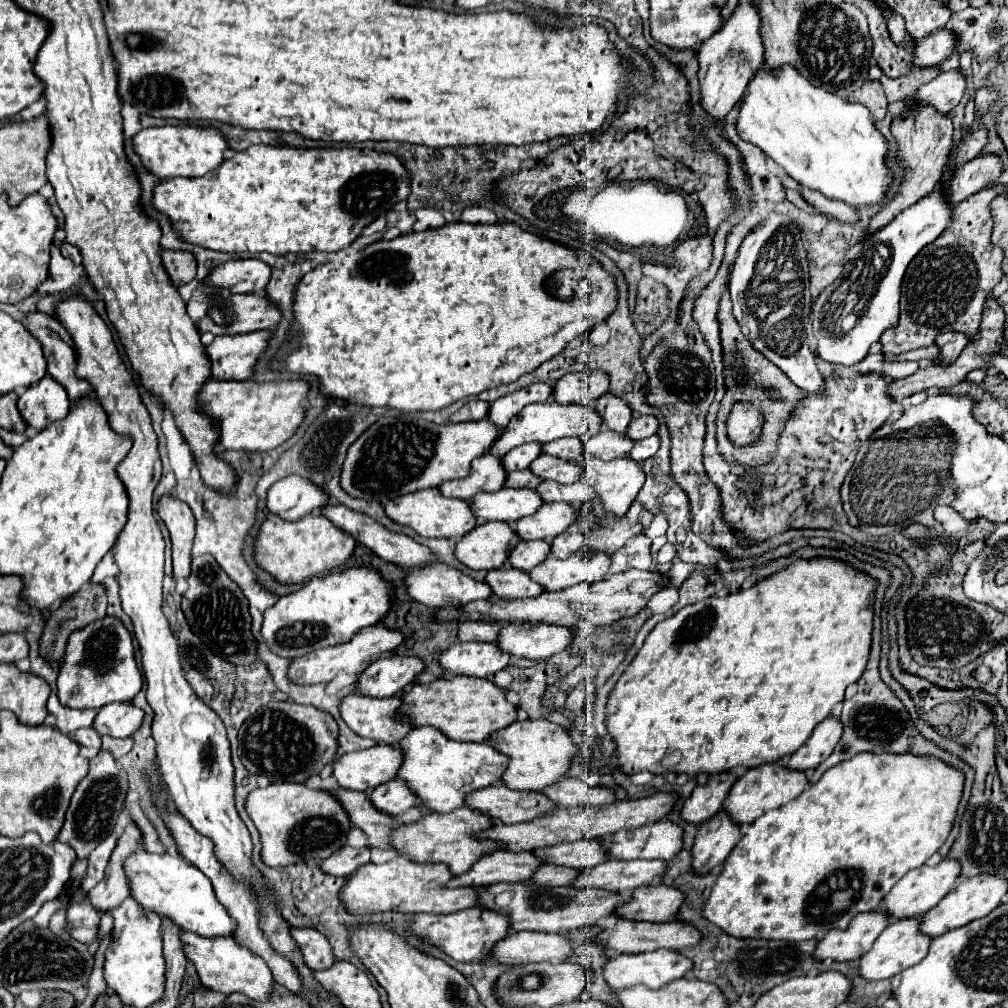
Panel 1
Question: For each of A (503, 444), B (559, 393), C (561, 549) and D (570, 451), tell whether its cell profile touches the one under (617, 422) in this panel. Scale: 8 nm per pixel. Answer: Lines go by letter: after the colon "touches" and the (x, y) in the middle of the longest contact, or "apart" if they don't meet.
A: touches (598, 414)
B: touches (598, 398)
C: apart
D: apart

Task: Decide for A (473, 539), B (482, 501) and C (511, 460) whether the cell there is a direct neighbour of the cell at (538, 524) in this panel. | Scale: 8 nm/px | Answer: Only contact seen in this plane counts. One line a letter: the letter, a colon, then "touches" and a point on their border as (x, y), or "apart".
A: touches (516, 533)
B: touches (527, 515)
C: apart

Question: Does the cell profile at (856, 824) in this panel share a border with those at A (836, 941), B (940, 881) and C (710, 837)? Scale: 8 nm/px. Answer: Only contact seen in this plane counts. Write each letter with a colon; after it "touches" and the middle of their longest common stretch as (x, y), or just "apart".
A: touches (847, 925)
B: touches (902, 877)
C: touches (734, 846)

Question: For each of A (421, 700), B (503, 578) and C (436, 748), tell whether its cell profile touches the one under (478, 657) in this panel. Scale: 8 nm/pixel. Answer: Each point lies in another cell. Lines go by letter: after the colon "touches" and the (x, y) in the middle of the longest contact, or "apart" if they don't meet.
A: touches (468, 675)
B: apart
C: apart

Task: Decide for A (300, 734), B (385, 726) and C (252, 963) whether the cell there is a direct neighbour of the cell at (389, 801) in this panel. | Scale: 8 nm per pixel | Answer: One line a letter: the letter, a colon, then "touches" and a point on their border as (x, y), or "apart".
A: apart
B: apart
C: apart

